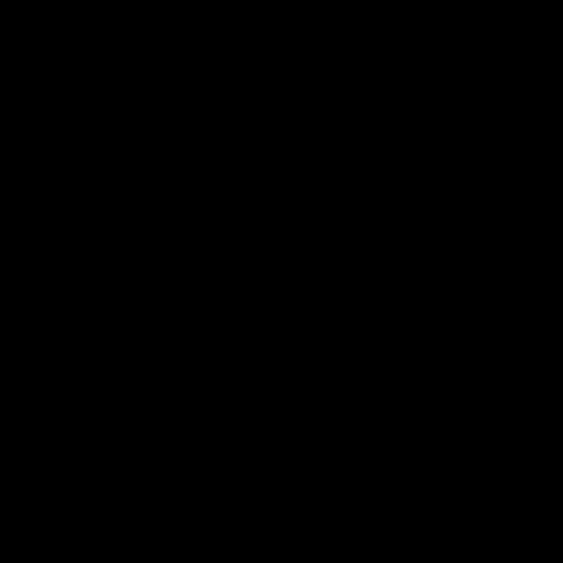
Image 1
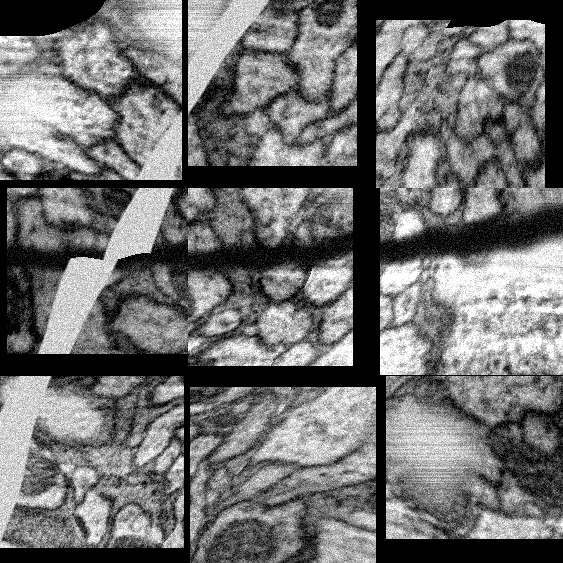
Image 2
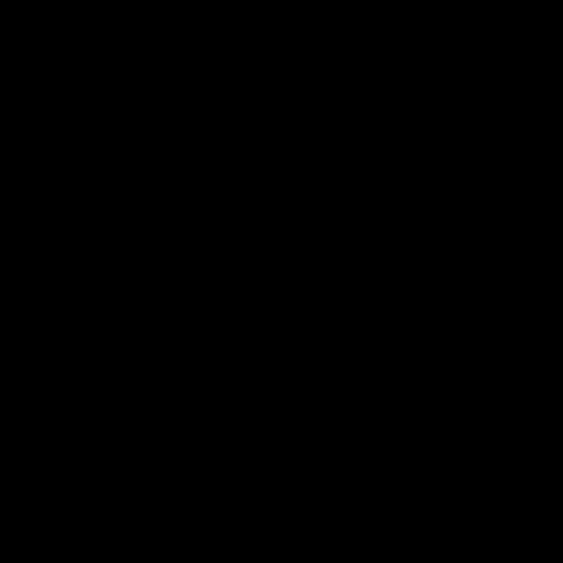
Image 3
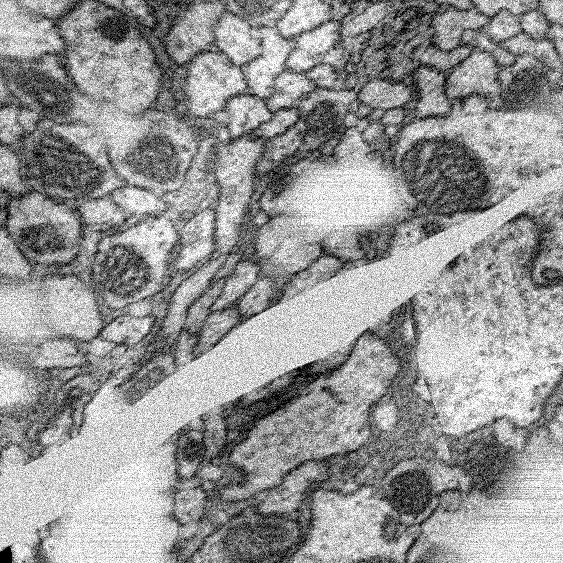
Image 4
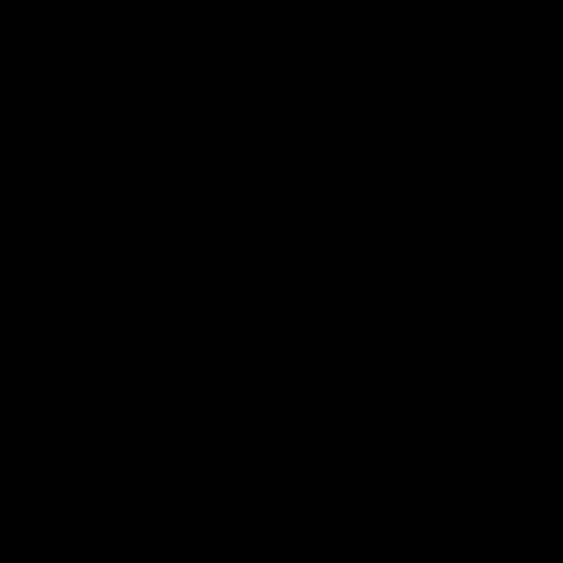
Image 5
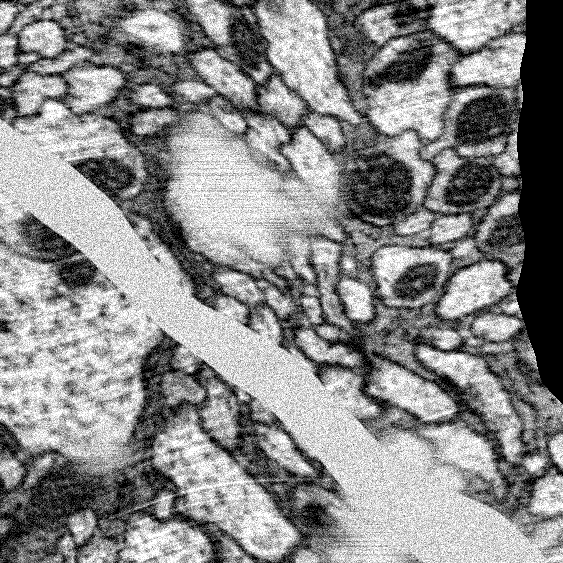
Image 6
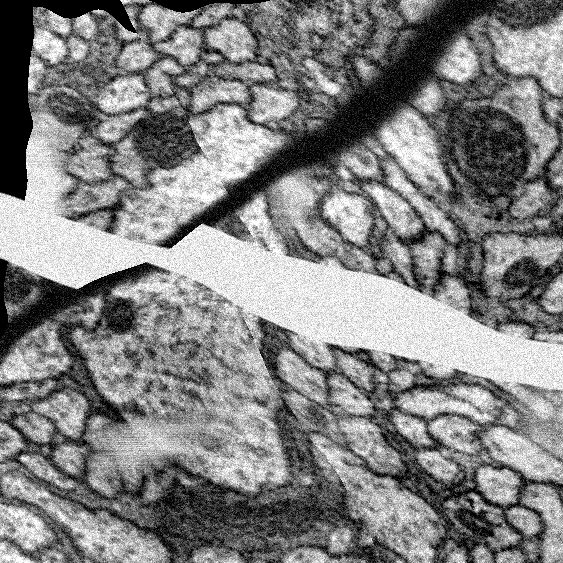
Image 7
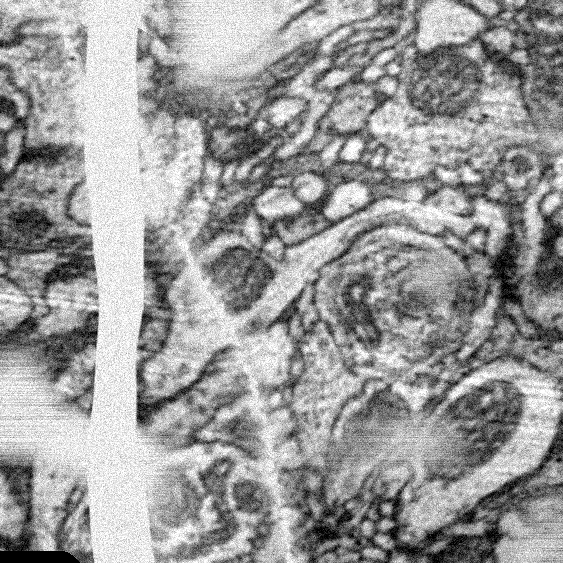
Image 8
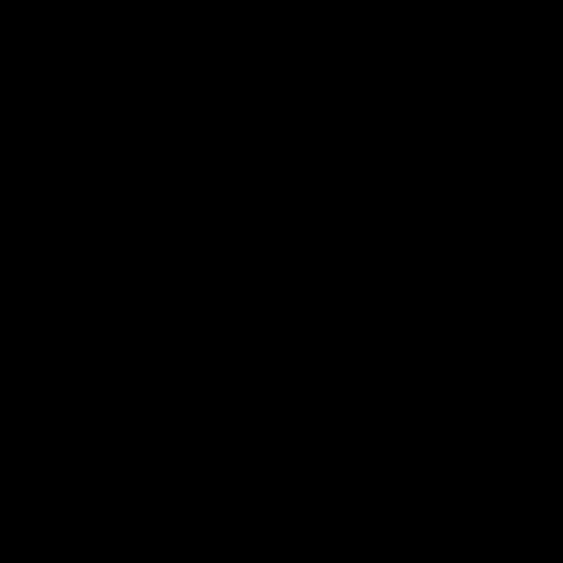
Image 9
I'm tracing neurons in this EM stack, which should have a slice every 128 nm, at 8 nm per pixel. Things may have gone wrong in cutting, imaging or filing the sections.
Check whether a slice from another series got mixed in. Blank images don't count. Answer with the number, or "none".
8

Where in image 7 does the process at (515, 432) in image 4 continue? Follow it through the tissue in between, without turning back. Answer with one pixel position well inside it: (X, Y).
(157, 484)

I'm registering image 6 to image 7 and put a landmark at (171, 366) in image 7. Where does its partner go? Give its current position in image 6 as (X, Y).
(67, 369)

